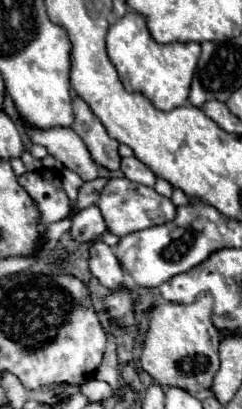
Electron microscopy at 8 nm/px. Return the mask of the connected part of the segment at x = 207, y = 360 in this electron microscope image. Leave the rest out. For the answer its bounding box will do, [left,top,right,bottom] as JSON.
[141,297,219,393]

